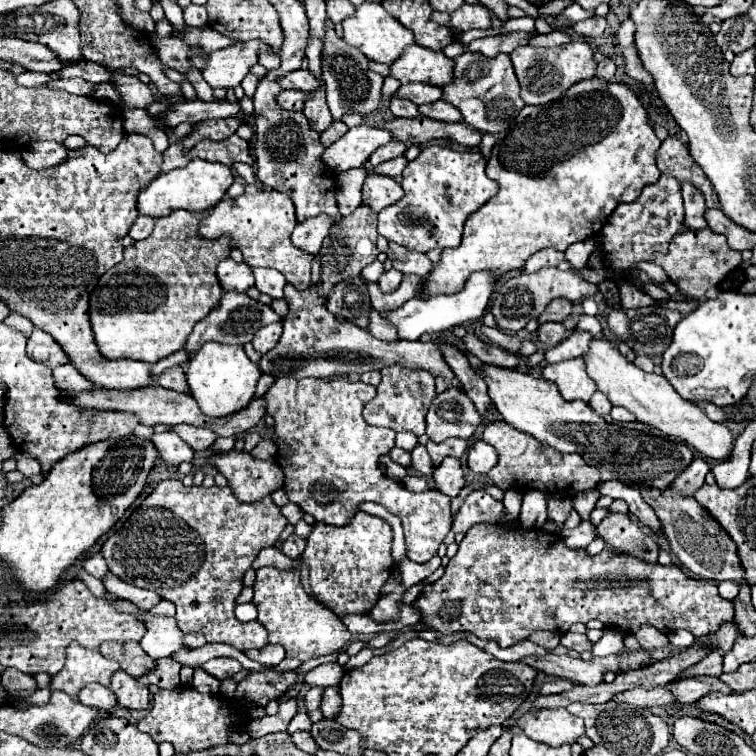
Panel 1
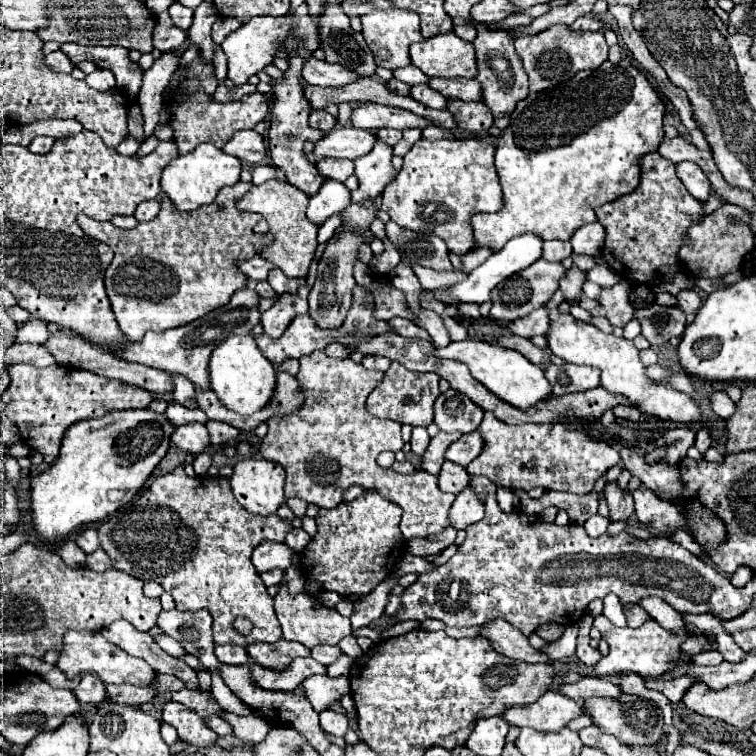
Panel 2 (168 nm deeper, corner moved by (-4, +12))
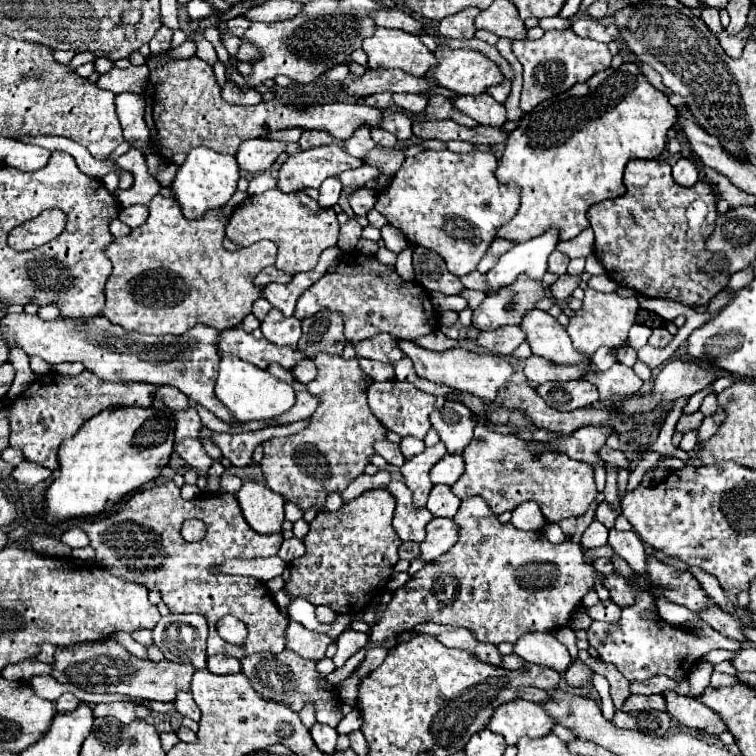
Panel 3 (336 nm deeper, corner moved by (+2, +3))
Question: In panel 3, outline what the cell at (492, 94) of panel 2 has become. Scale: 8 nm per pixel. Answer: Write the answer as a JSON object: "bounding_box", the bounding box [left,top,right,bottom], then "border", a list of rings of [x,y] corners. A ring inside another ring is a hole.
{"bounding_box":[488,79,510,103],"border":[[[506,79],[504,83],[500,83],[500,85],[492,87],[488,93],[490,93],[498,103],[504,103],[504,101],[506,101],[506,97],[510,95],[510,81]]]}

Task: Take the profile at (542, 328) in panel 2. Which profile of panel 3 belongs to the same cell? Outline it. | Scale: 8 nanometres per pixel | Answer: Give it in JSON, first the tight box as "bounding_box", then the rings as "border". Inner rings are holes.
{"bounding_box":[476,325,524,355],"border":[[[506,325],[494,331],[480,333],[476,343],[496,355],[510,355],[524,341],[524,331],[516,325]]]}

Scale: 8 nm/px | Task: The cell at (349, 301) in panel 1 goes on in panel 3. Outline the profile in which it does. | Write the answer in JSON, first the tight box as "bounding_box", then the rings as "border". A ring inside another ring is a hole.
{"bounding_box":[354,333,404,363],"border":[[[380,333],[380,335],[374,335],[372,339],[354,343],[354,349],[356,349],[356,357],[376,359],[382,363],[392,363],[392,361],[398,361],[404,357],[404,353],[398,349],[394,337],[388,333]]]}

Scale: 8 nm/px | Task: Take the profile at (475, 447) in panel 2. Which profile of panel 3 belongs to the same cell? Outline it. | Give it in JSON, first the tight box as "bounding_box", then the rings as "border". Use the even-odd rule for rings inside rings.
{"bounding_box":[430,455,464,485],"border":[[[446,455],[440,459],[432,471],[430,471],[430,481],[434,485],[454,485],[454,481],[464,473],[464,459],[462,455]]]}

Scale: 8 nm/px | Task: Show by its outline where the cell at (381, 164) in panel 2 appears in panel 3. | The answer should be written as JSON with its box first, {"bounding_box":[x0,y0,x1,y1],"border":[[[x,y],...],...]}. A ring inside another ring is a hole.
{"bounding_box":[342,125,376,157],"border":[[[360,125],[360,129],[356,129],[356,133],[352,137],[348,137],[348,141],[342,143],[344,151],[356,157],[364,157],[376,143],[370,137],[370,129],[368,125]]]}

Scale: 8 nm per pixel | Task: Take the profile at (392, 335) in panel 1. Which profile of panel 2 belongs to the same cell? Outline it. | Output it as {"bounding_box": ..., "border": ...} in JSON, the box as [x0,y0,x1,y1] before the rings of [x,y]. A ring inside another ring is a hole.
{"bounding_box":[388,318,430,340],"border":[[[394,318],[394,320],[390,320],[388,322],[390,324],[390,328],[396,332],[396,334],[400,334],[400,336],[404,336],[404,338],[424,338],[424,340],[430,340],[430,336],[424,332],[424,328],[418,328],[418,324],[414,324],[412,320],[408,320],[408,318]]]}

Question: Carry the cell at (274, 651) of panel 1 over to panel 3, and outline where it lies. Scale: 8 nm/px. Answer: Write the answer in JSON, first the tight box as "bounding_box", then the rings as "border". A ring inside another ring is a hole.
{"bounding_box":[240,649,344,727],"border":[[[284,649],[278,655],[274,655],[274,653],[254,653],[254,655],[248,655],[246,659],[242,659],[240,663],[242,663],[244,675],[252,681],[252,687],[264,699],[286,703],[294,713],[300,713],[300,709],[306,703],[312,703],[316,707],[316,721],[318,723],[338,727],[338,723],[342,721],[344,715],[340,711],[342,701],[340,701],[340,695],[338,695],[338,687],[328,685],[328,681],[324,681],[324,675],[320,675],[316,671],[314,661],[308,661],[308,659],[292,653],[290,649]]]}

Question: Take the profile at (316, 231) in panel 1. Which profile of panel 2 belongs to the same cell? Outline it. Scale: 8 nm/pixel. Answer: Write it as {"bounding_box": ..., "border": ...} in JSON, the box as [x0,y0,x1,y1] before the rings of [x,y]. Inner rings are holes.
{"bounding_box":[306,178,350,226],"border":[[[326,178],[318,194],[310,198],[306,218],[312,224],[322,226],[330,216],[342,212],[348,204],[350,204],[350,190],[342,182]]]}

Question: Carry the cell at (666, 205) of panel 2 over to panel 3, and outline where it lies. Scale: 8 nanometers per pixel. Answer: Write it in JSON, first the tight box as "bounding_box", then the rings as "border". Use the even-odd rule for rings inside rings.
{"bounding_box":[588,159,730,307],"border":[[[656,159],[630,161],[626,165],[624,179],[626,179],[626,193],[622,197],[602,201],[588,209],[588,221],[596,235],[596,251],[594,251],[596,257],[600,259],[600,263],[604,263],[606,271],[618,285],[634,289],[636,293],[642,293],[644,297],[672,299],[688,307],[708,305],[710,299],[728,285],[728,279],[730,279],[728,265],[722,263],[724,257],[720,257],[718,253],[706,251],[706,239],[712,235],[716,217],[718,217],[716,195],[712,185],[706,181],[698,181],[692,187],[676,185],[670,175],[670,165]],[[708,261],[716,265],[716,269],[710,273],[704,271],[704,265]]]}

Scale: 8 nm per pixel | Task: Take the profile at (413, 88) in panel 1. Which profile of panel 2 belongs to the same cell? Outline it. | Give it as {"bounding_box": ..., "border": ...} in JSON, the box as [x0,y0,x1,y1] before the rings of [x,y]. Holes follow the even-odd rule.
{"bounding_box":[428,78,480,102],"border":[[[430,78],[428,86],[446,98],[460,98],[466,102],[480,100],[480,84],[472,78]]]}

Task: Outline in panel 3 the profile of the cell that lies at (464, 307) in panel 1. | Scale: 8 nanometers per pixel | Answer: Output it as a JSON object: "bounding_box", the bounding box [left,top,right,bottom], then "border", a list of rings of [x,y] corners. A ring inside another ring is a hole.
{"bounding_box":[488,227,560,293],"border":[[[552,227],[546,233],[512,247],[508,253],[500,257],[496,267],[488,273],[490,291],[496,293],[500,287],[514,283],[518,275],[542,279],[542,275],[548,269],[548,257],[556,249],[558,241],[560,233],[556,227]]]}

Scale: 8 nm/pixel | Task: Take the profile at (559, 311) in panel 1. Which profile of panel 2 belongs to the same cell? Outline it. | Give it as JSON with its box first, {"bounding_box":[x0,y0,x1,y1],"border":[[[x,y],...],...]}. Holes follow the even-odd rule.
{"bounding_box":[560,266,586,302],"border":[[[572,266],[572,268],[564,274],[564,278],[560,280],[560,290],[562,290],[562,294],[564,294],[564,300],[568,300],[568,302],[576,300],[576,298],[582,294],[582,284],[584,284],[584,280],[586,280],[586,274],[584,274],[582,270],[578,270],[576,266]]]}

